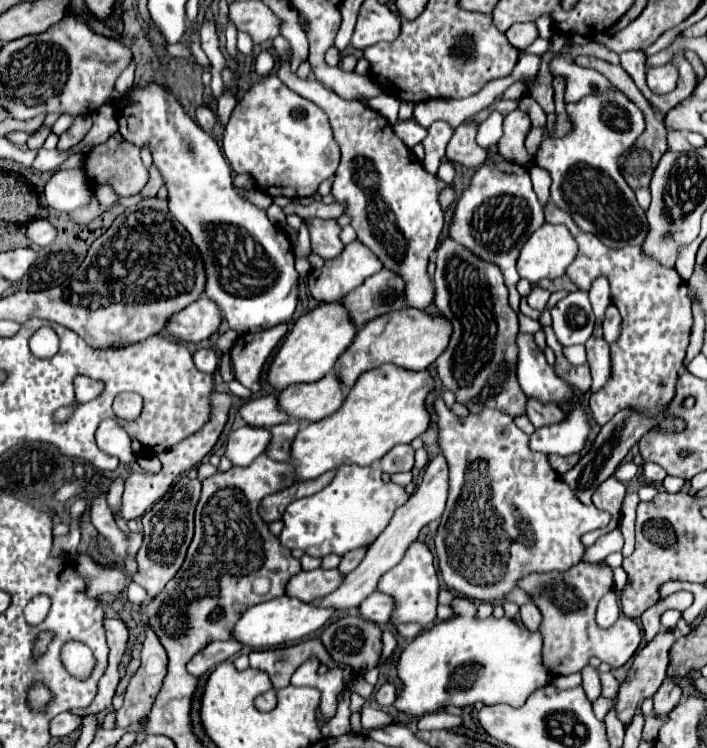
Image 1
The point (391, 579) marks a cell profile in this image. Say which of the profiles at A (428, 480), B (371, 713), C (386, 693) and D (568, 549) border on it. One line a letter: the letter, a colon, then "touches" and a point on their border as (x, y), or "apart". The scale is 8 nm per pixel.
A: touches (395, 565)
B: apart
C: apart
D: touches (435, 563)

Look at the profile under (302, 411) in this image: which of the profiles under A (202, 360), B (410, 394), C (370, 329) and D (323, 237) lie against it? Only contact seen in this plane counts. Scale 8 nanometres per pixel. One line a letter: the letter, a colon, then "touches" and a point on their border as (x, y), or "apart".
A: apart
B: touches (330, 414)
C: touches (339, 379)
D: apart

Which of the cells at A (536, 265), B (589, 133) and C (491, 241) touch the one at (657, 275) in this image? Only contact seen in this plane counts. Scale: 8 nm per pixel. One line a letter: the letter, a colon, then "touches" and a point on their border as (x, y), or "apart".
A: touches (573, 238)
B: touches (590, 232)
C: touches (543, 213)

